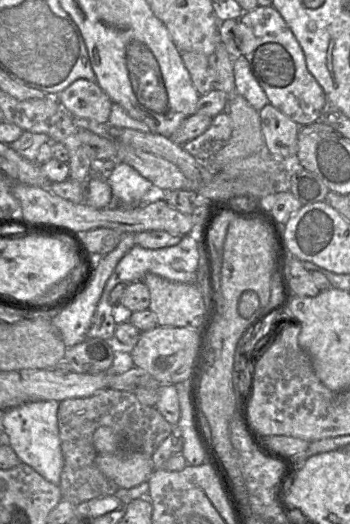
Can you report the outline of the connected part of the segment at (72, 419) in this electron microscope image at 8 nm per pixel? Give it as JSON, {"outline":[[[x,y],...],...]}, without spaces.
{"outline":[[[111,388],[102,389],[89,397],[61,401],[57,419],[63,456],[59,487],[63,500],[75,506],[98,497],[112,496],[119,489],[95,464],[97,451],[93,444],[93,434],[97,428],[112,428],[121,438],[124,450],[138,451],[149,456],[175,429],[155,407],[143,405],[134,392]]]}

